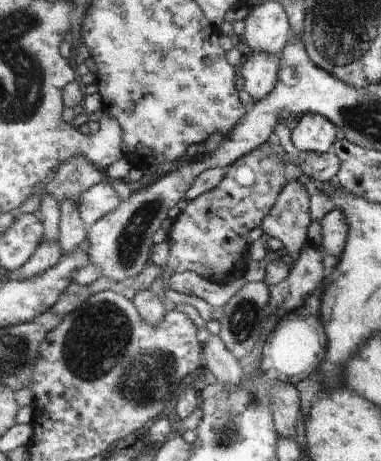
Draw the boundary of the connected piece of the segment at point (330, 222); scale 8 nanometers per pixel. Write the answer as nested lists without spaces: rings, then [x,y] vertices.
[[[336,208],[322,219],[322,244],[328,253],[336,256],[338,259],[343,255],[349,240],[350,225],[342,209]]]

